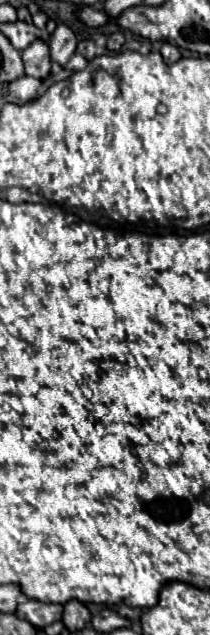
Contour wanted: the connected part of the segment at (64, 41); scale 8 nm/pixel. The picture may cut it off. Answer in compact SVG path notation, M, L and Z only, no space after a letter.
M59 24L55 28L55 32L51 34L49 48L51 48L51 60L65 66L77 48L77 38L75 38L73 30L65 24Z

